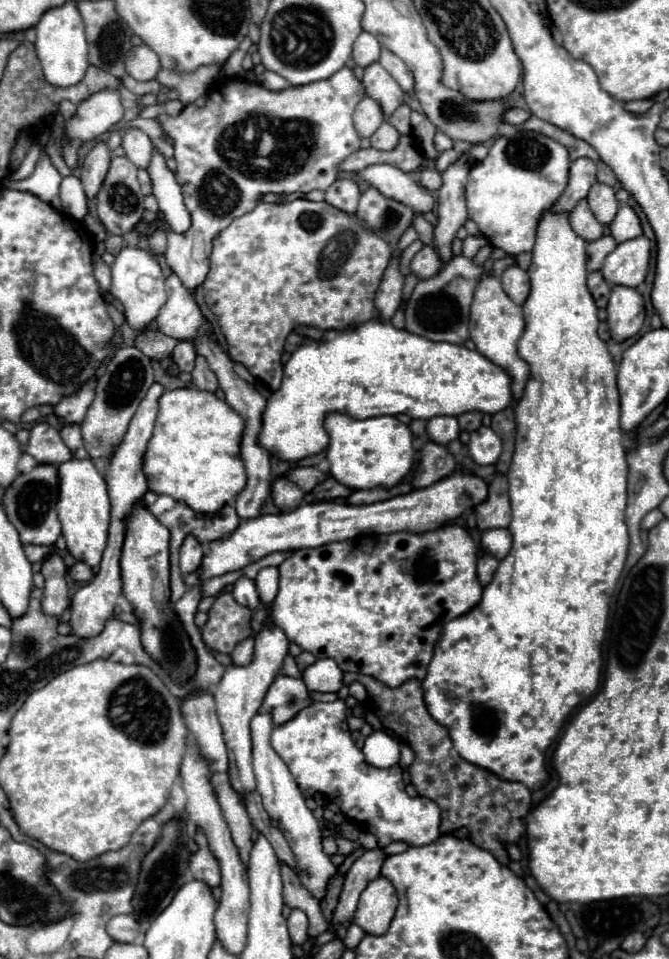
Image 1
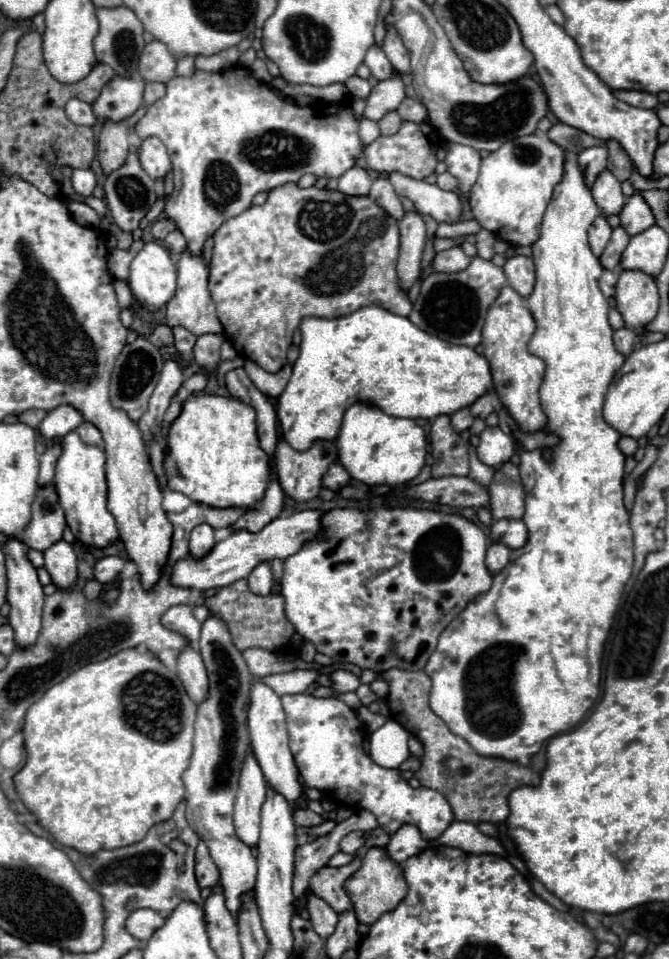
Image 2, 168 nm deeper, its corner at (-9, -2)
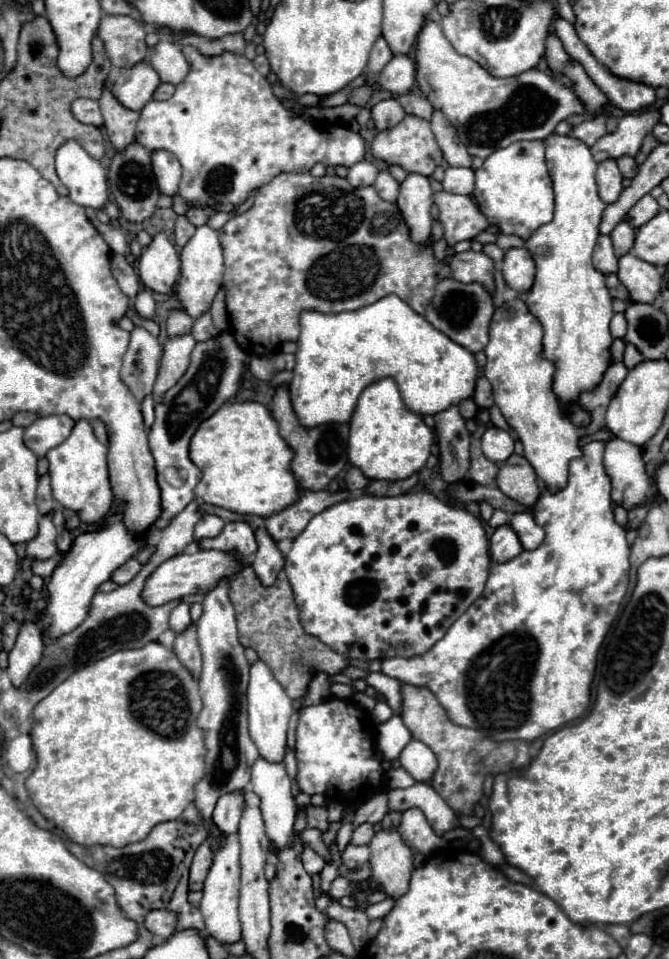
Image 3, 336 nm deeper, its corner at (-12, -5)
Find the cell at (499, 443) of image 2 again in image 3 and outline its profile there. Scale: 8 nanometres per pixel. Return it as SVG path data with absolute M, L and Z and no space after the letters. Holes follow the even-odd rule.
M489 426L481 438L481 450L491 462L505 462L513 454L513 438L509 432Z

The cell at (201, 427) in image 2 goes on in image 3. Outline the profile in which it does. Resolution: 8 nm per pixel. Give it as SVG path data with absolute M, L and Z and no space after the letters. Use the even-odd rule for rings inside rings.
M227 402L205 420L191 438L191 460L203 470L195 496L207 504L239 514L267 518L299 500L299 484L291 472L295 452L281 438L271 412L259 402Z

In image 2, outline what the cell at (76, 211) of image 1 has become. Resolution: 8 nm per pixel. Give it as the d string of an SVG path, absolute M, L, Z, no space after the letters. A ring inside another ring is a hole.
M74 169L72 171L72 187L78 195L90 197L96 187L96 177L90 169Z

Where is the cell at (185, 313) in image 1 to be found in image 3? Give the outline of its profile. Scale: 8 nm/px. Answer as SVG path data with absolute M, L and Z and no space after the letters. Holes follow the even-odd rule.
M199 226L193 238L181 248L181 278L177 284L177 296L191 318L199 318L211 308L211 302L221 286L223 278L223 246L219 242L219 232L211 226Z

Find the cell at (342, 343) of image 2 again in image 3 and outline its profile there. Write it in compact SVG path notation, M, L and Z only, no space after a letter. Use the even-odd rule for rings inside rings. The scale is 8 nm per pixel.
M389 294L355 312L323 314L317 310L303 310L299 322L301 334L295 352L297 364L293 368L293 380L289 384L289 390L293 410L305 428L329 422L349 422L363 388L381 378L393 378L401 390L405 406L421 416L437 414L473 396L475 380L479 376L475 356L467 348L455 344L437 328L431 328L431 324L427 324L421 314L417 314L407 302L403 302L395 294Z

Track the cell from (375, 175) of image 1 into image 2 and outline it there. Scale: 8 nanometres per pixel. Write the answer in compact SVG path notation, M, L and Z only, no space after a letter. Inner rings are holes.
M390 173L396 193L400 197L408 197L416 211L422 215L430 215L434 221L458 221L462 211L462 197L454 191L444 191L438 185L418 181L412 177L404 177L402 173Z

